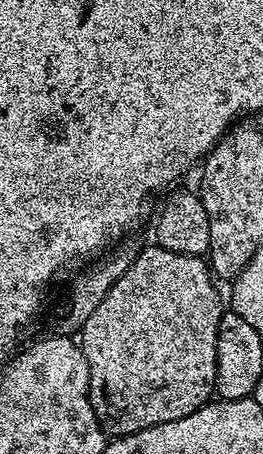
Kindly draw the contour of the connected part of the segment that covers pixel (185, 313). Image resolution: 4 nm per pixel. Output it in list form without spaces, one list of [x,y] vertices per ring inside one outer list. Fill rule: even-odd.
[[[158,246],[145,248],[141,253],[134,255],[123,273],[87,319],[85,325],[79,331],[79,343],[83,354],[87,358],[89,367],[89,397],[91,406],[95,410],[97,420],[110,437],[130,436],[133,432],[147,430],[151,426],[159,426],[163,422],[175,422],[179,418],[187,418],[187,414],[198,412],[205,404],[210,403],[217,387],[217,335],[219,334],[219,322],[223,315],[221,308],[221,296],[217,293],[218,285],[214,283],[215,277],[206,261],[200,256],[188,256],[187,254],[173,253],[171,250]]]

